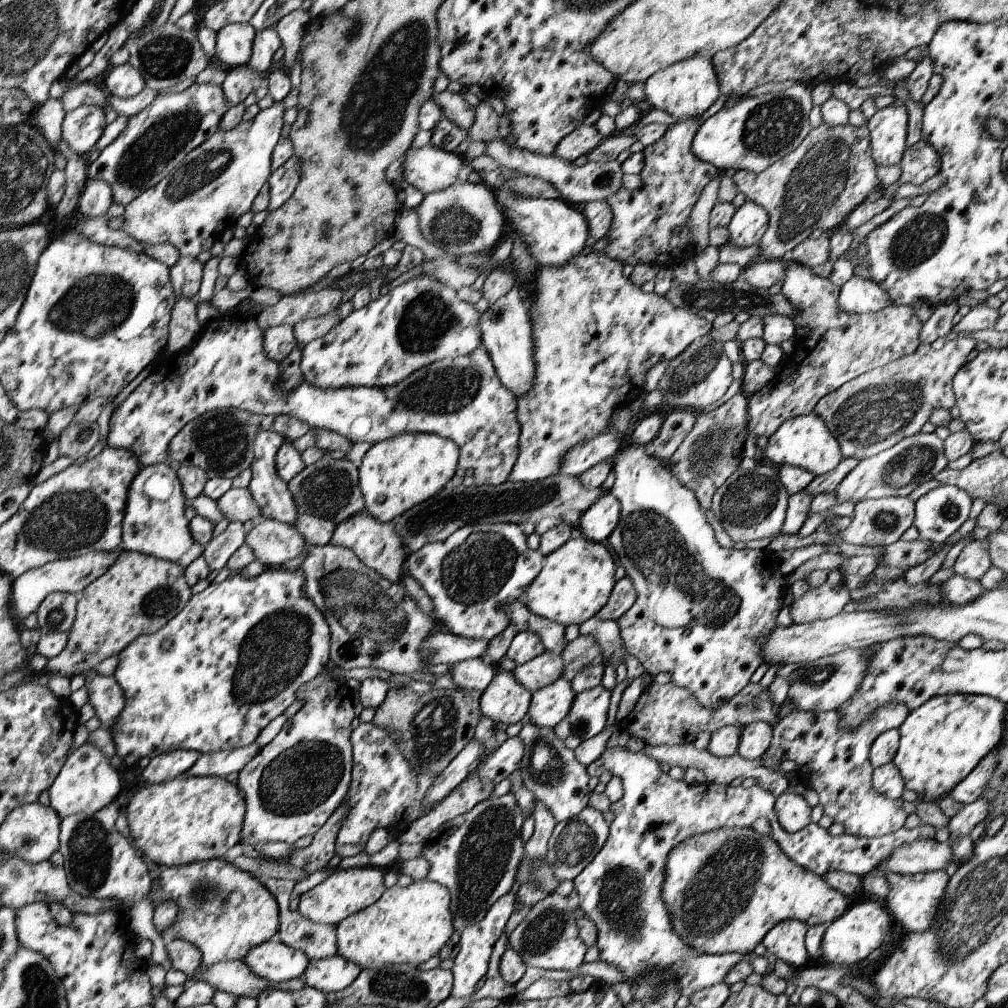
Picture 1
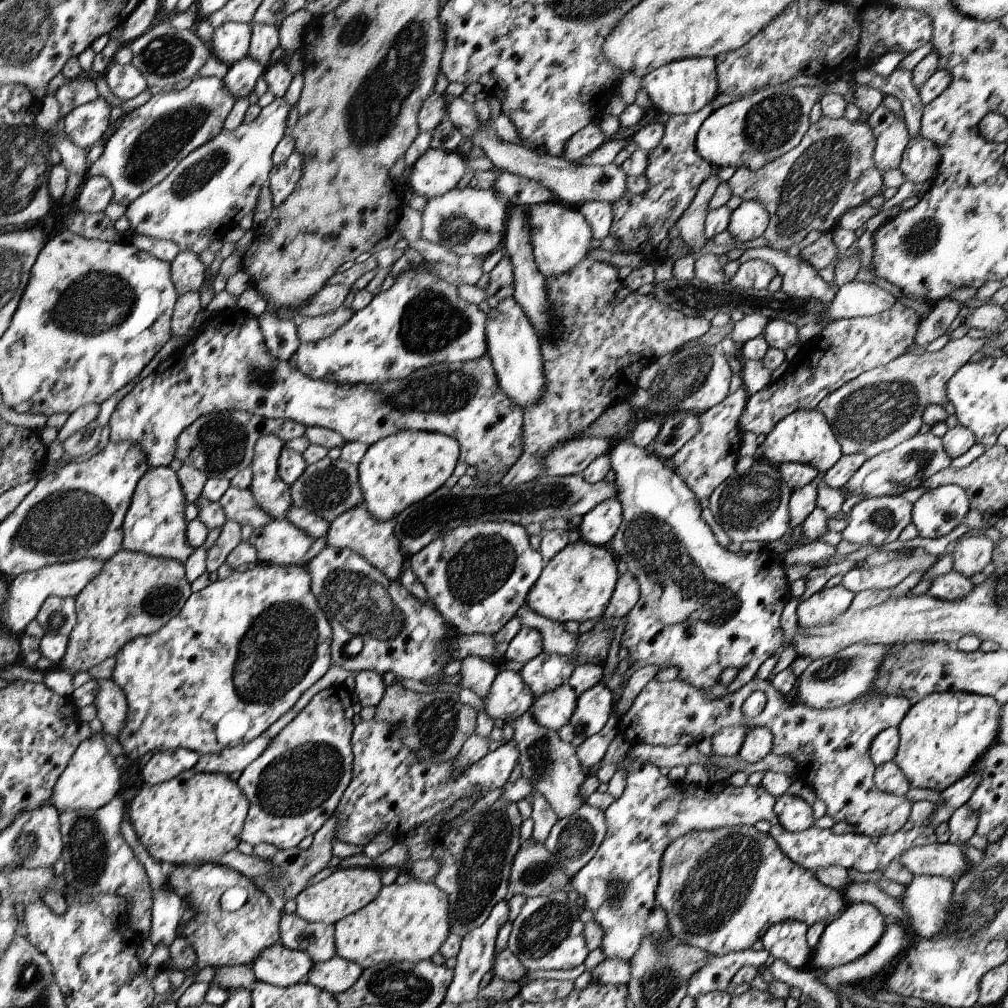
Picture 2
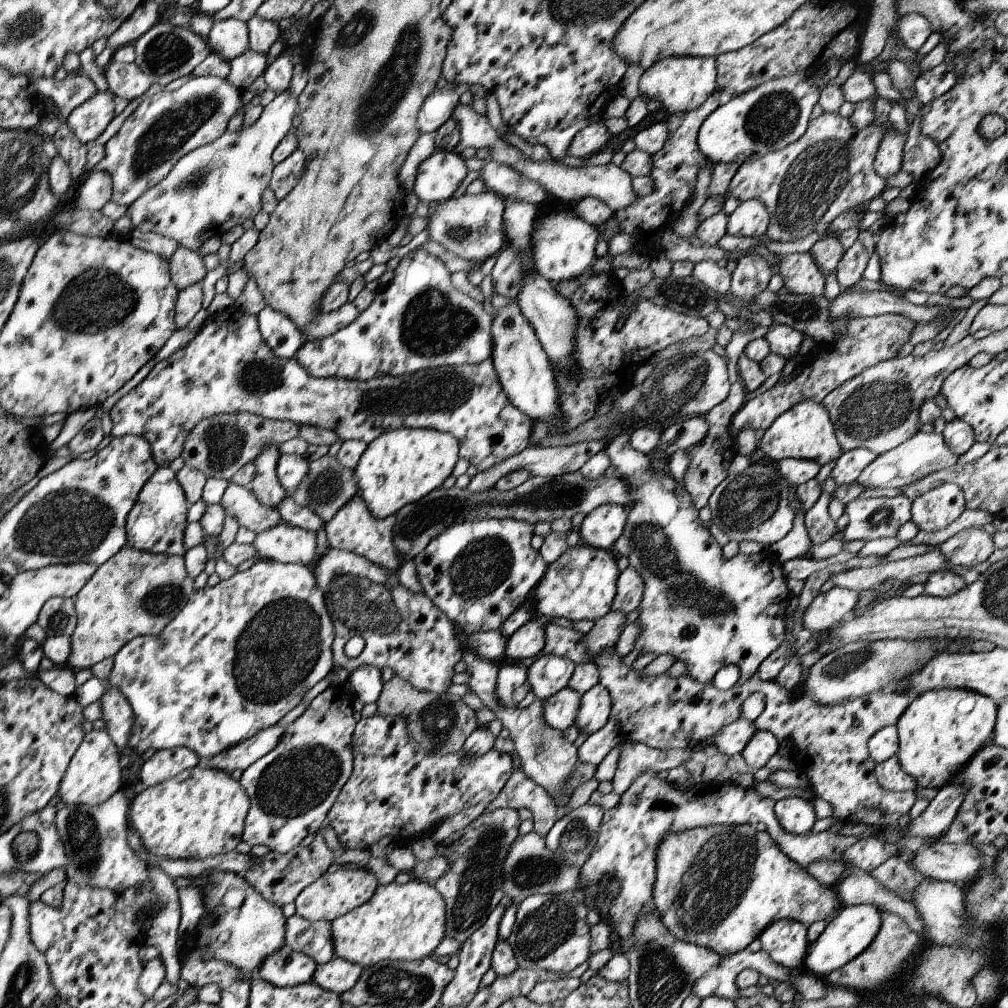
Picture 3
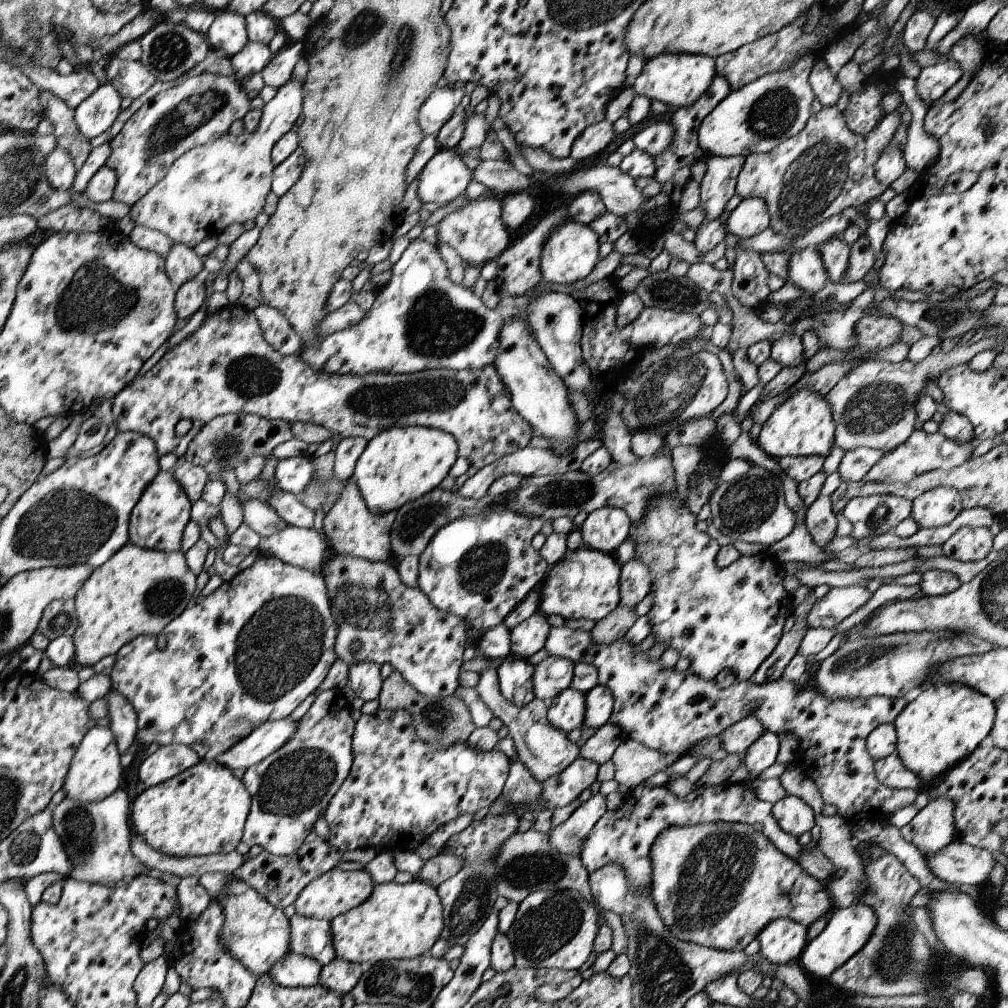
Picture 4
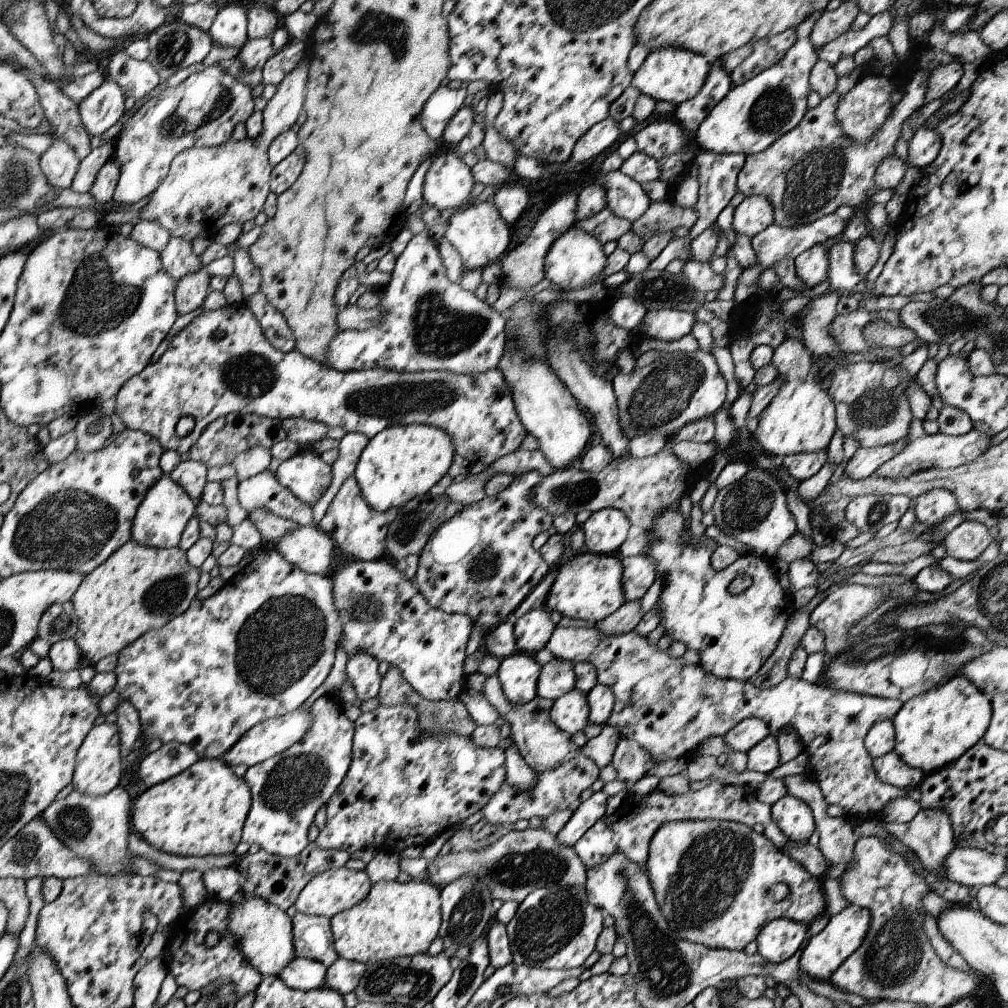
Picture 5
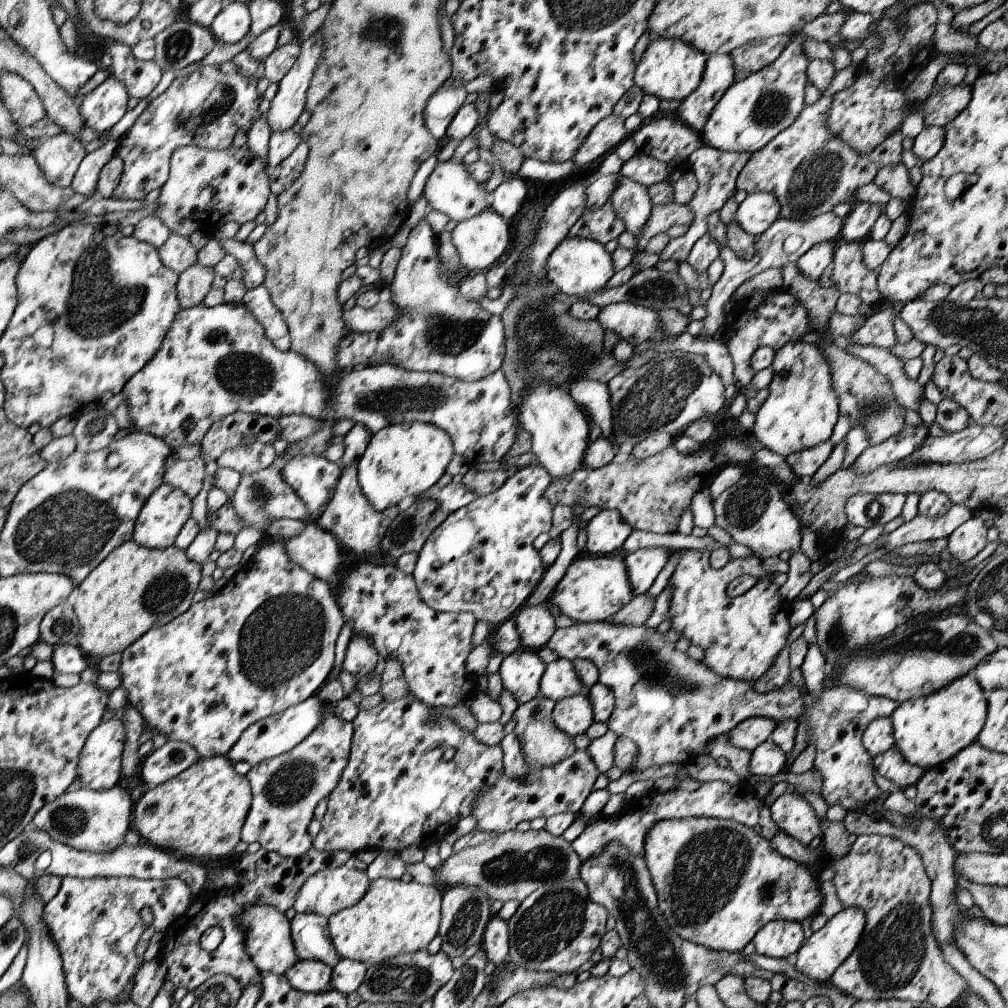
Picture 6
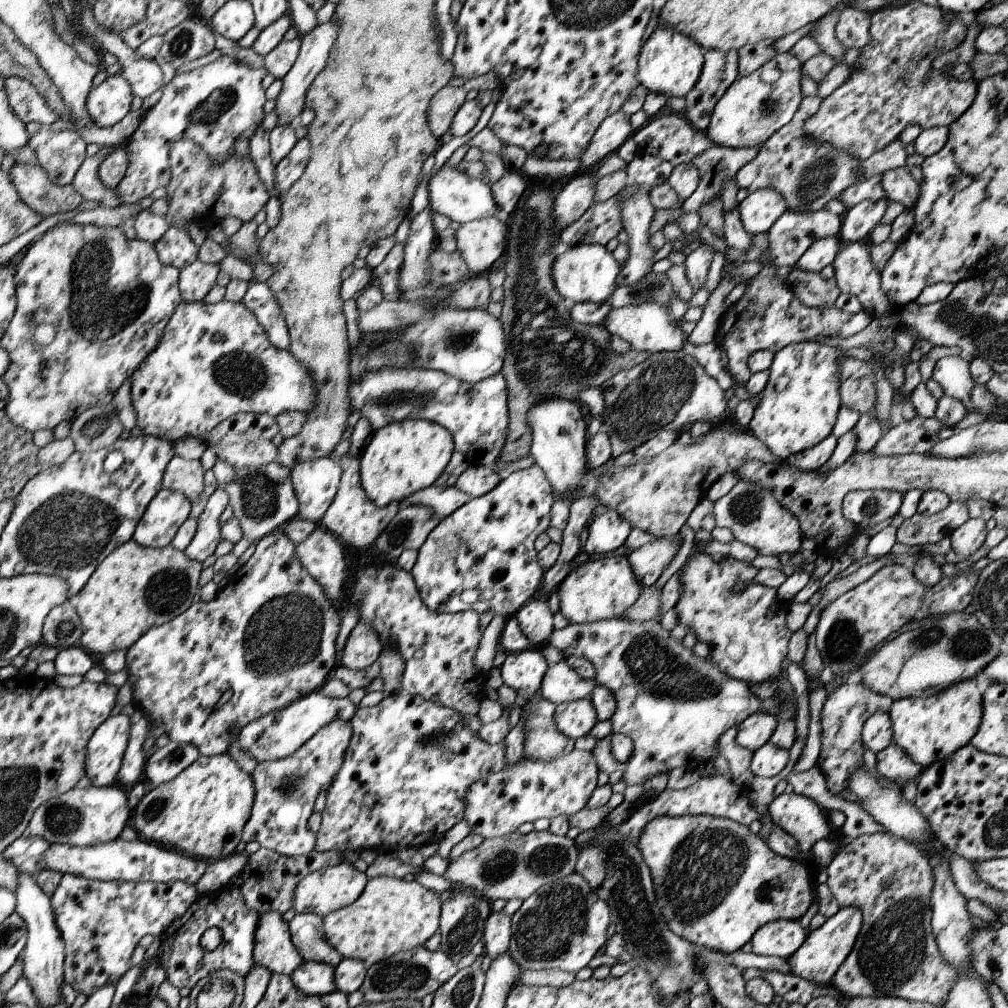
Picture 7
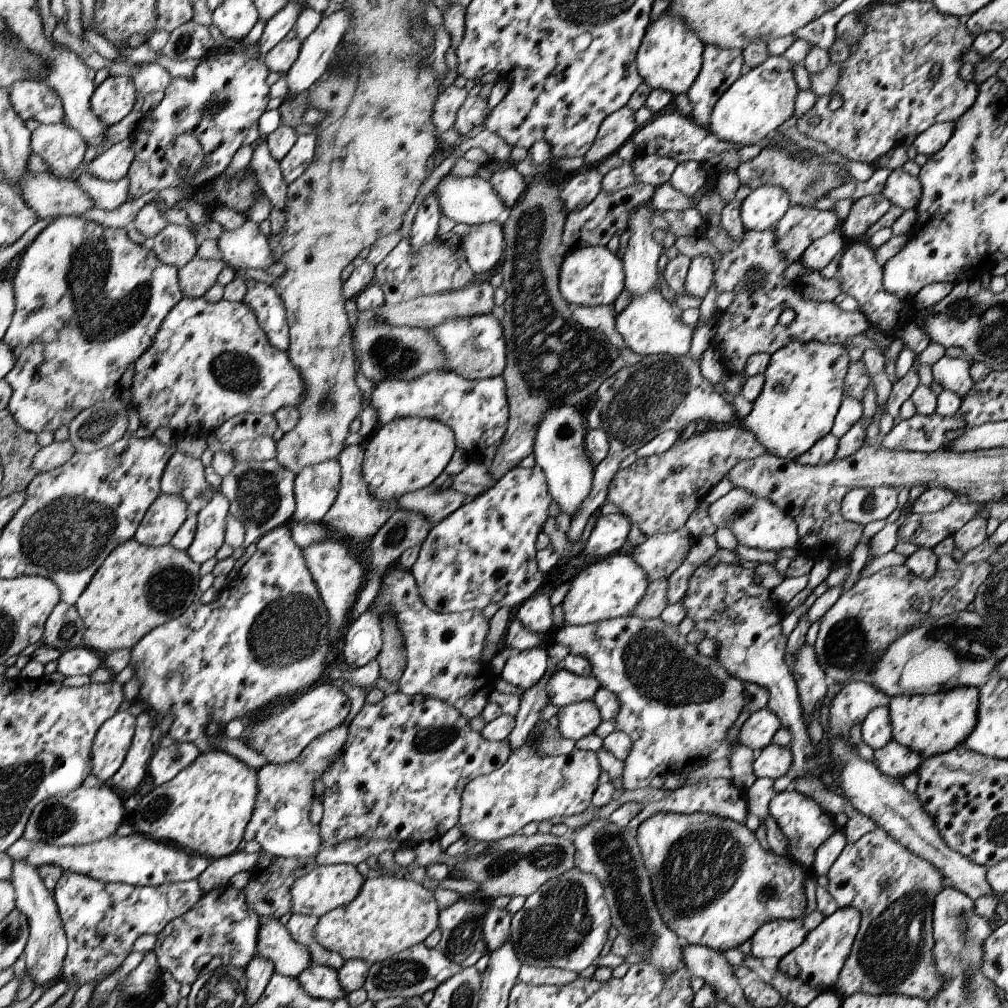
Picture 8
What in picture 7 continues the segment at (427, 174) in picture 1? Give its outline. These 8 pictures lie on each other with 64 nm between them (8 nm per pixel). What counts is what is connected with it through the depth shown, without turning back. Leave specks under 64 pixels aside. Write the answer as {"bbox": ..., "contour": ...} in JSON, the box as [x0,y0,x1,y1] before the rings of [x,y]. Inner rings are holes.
{"bbox":[427,164,501,224],"contour":[[[445,164],[436,170],[428,182],[427,189],[429,204],[433,212],[444,214],[444,216],[448,216],[450,220],[456,221],[458,224],[487,216],[501,215],[488,183],[484,184],[482,179],[469,177],[456,167]]]}

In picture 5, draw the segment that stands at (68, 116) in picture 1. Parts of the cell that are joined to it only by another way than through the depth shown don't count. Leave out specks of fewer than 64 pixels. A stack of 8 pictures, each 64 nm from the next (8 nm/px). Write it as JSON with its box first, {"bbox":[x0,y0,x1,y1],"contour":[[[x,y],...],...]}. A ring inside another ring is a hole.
{"bbox":[78,78,127,137],"contour":[[[106,78],[94,92],[91,92],[84,100],[81,100],[78,107],[80,120],[90,137],[106,134],[106,130],[118,122],[118,119],[126,112],[124,109],[126,108],[124,106],[126,98],[127,96],[122,86],[112,79],[108,80]]]}

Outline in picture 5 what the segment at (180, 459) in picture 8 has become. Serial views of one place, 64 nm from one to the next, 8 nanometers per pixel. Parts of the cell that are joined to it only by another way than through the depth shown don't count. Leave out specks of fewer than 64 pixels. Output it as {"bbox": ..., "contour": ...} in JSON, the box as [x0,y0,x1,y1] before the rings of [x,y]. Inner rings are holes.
{"bbox":[168,460,207,502],"contour":[[[187,460],[180,462],[168,475],[186,491],[186,494],[189,494],[194,502],[198,502],[207,483],[207,469],[205,464]]]}

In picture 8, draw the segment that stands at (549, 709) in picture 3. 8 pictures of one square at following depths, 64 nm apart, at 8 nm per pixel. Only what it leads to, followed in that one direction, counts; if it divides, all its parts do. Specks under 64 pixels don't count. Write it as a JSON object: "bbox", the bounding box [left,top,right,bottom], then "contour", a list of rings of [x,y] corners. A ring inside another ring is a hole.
{"bbox":[557,701,602,741],"contour":[[[580,701],[560,707],[557,729],[565,739],[574,741],[595,732],[602,722],[598,707],[594,701]]]}

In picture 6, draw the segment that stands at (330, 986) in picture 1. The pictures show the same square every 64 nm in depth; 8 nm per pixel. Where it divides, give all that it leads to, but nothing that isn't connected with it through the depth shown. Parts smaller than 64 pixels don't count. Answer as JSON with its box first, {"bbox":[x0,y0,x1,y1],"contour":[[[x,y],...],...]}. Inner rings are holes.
{"bbox":[331,958,367,995],"contour":[[[341,958],[338,964],[332,967],[331,988],[345,995],[352,994],[360,988],[367,970],[366,963]]]}

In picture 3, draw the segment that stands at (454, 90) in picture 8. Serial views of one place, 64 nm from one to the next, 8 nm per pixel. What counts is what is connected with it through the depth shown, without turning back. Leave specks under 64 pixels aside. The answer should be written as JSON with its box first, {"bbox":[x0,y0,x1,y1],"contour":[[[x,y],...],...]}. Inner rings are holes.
{"bbox":[417,89,460,134],"contour":[[[436,89],[425,98],[418,113],[417,125],[422,134],[436,132],[444,122],[451,118],[460,95],[454,90]]]}

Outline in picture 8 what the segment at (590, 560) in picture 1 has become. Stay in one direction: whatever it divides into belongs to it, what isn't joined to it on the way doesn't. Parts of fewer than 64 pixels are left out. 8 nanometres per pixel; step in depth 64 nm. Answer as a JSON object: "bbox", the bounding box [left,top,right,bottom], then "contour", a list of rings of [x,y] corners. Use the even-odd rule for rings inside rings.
{"bbox":[561,553,648,625],"contour":[[[614,553],[595,563],[586,564],[584,568],[568,574],[571,579],[568,592],[561,602],[566,625],[587,625],[604,619],[626,617],[634,610],[634,607],[642,600],[648,586],[646,573],[638,566],[631,555]]]}

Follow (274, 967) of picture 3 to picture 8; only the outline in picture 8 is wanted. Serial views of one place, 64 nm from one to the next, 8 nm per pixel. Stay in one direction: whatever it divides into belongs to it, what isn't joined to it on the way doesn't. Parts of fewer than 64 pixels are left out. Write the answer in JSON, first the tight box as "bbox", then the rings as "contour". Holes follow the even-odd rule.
{"bbox":[297,965,347,1000],"contour":[[[310,965],[297,977],[306,994],[326,1000],[347,997],[340,986],[337,970],[326,965]]]}

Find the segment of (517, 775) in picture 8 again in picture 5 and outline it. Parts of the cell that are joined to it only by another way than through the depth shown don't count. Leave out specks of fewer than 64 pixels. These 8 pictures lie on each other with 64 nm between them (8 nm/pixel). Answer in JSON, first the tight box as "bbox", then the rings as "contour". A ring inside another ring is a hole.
{"bbox":[481,750,599,828],"contour":[[[577,750],[574,757],[562,766],[542,774],[536,774],[535,787],[528,793],[519,791],[504,781],[500,790],[491,796],[486,806],[483,806],[481,812],[484,817],[482,819],[486,819],[491,825],[512,825],[514,828],[520,819],[529,820],[532,816],[546,819],[553,812],[564,809],[574,812],[581,803],[580,794],[582,791],[590,788],[598,780],[599,769],[594,760]]]}

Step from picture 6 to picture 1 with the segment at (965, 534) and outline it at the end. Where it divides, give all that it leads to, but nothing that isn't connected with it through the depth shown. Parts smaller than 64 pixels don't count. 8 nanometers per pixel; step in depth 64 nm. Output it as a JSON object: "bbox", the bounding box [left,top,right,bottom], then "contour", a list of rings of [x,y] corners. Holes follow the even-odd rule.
{"bbox":[953,539,992,581],"contour":[[[976,539],[964,547],[953,566],[956,575],[979,581],[992,565],[986,540]]]}

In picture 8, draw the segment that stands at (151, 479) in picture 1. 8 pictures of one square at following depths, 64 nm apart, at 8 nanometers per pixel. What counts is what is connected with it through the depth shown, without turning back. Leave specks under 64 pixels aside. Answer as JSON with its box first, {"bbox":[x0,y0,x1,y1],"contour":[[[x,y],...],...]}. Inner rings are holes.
{"bbox":[133,493,188,547],"contour":[[[160,493],[146,511],[133,538],[151,547],[167,545],[188,518],[188,503],[185,498],[177,494]]]}

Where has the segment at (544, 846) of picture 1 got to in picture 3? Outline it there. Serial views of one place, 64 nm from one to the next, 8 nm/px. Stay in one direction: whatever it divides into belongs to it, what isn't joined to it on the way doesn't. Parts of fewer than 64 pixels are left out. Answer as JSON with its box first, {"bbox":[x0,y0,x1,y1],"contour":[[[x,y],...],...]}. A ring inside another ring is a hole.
{"bbox":[483,770,557,838],"contour":[[[522,770],[513,771],[504,788],[483,813],[506,807],[516,810],[520,807],[529,808],[532,812],[533,831],[544,838],[557,821],[554,801]]]}

